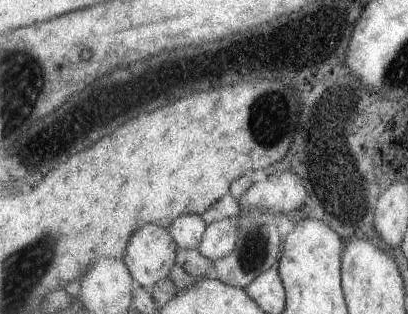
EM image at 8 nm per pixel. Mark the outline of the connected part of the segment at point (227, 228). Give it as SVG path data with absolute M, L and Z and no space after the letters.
M227 218L207 225L199 251L213 263L227 257L237 247L240 223L237 218Z

